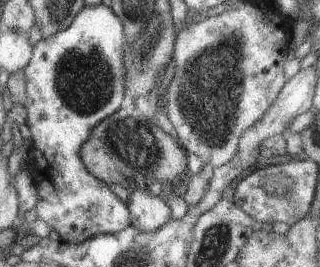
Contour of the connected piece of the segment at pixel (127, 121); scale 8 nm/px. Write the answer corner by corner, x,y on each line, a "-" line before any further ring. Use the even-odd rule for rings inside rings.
128,100
92,129
90,139
80,147
80,159
96,179
109,186
121,185
130,191
148,187
152,181
178,183
188,167
188,155
180,144
154,123
152,114
141,113
135,102

